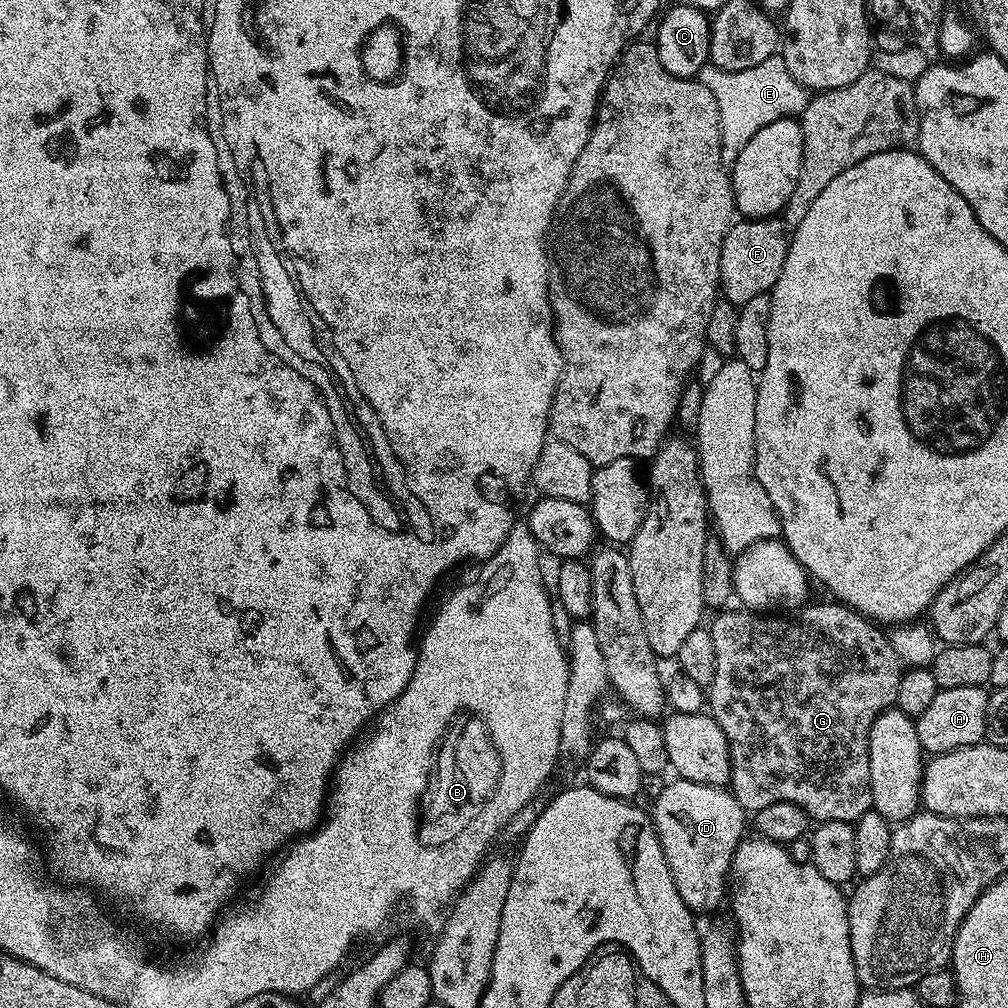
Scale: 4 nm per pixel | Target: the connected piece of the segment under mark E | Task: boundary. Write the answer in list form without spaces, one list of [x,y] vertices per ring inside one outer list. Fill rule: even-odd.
[[[780,54],[766,58],[766,62],[758,62],[758,66],[750,66],[750,70],[727,72],[725,68],[706,66],[698,78],[708,87],[710,94],[714,94],[714,102],[718,102],[720,149],[725,166],[736,161],[746,142],[750,142],[762,126],[799,117],[810,99],[805,88],[793,78],[790,70],[786,70],[786,62]]]

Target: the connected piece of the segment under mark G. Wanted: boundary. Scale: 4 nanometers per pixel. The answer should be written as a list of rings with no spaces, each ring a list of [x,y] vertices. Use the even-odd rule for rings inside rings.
[[[809,603],[795,614],[788,614],[785,620],[775,620],[775,615],[761,614],[751,610],[740,612],[719,611],[710,623],[710,631],[714,638],[714,678],[706,686],[706,708],[722,726],[722,734],[726,734],[726,742],[730,746],[730,762],[732,778],[730,791],[734,798],[744,807],[745,813],[755,814],[766,810],[766,806],[774,806],[774,802],[790,802],[798,806],[813,821],[847,820],[854,822],[862,814],[873,811],[872,791],[870,790],[870,758],[868,757],[868,735],[870,726],[874,726],[874,718],[887,708],[893,707],[900,689],[902,665],[898,655],[888,641],[887,635],[873,621],[861,616],[847,604]]]

